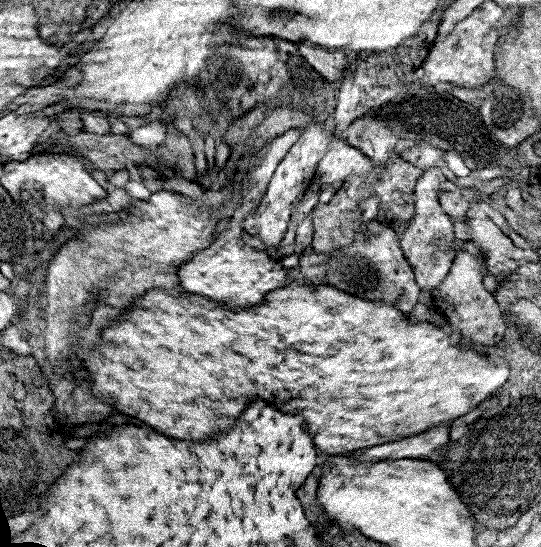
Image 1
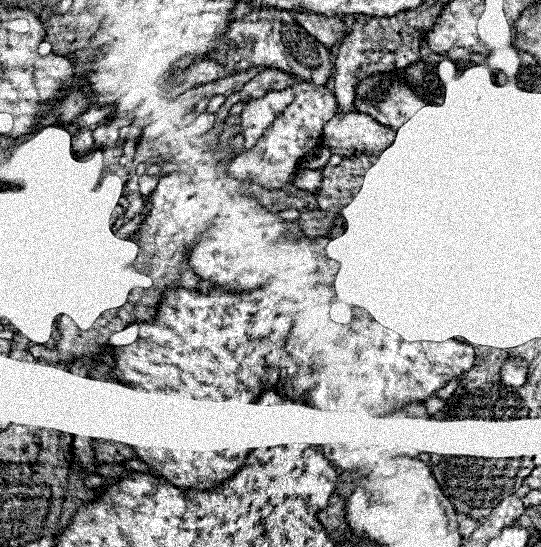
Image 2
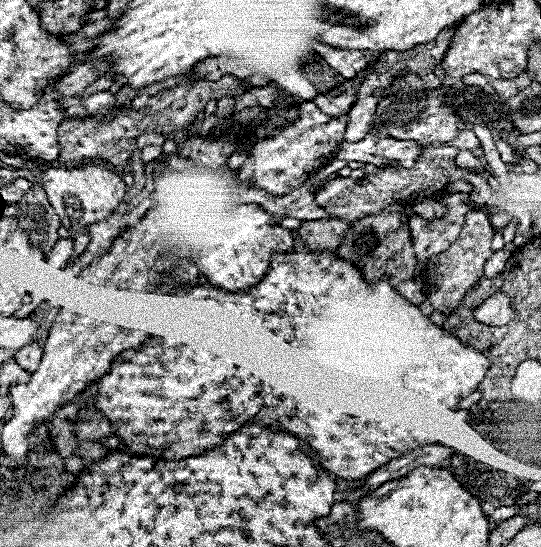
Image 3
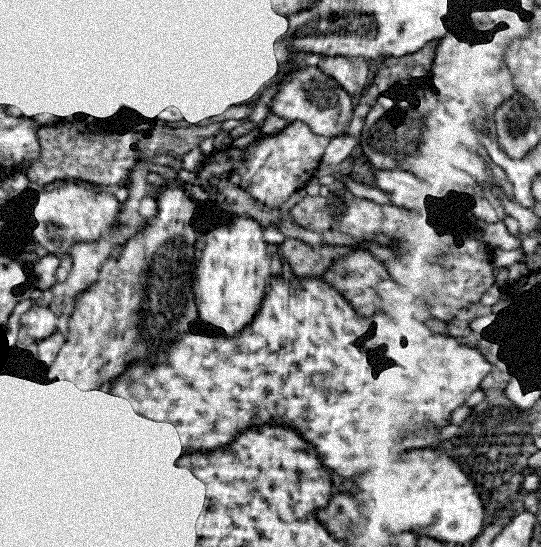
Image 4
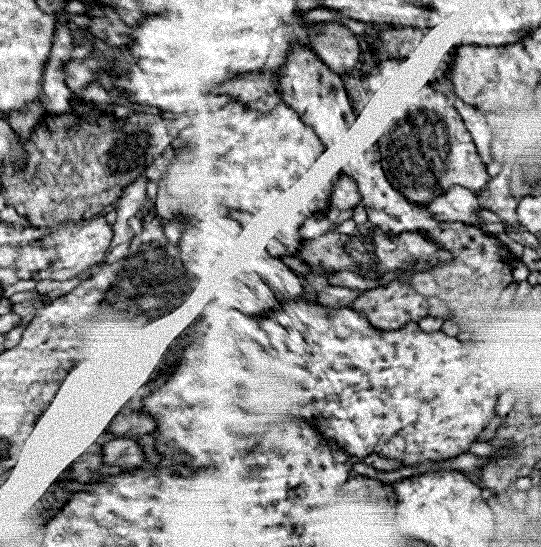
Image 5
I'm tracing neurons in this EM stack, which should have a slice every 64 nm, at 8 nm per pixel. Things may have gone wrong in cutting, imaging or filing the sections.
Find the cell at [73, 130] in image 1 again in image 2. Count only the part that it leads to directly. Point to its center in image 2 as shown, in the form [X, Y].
[81, 143]

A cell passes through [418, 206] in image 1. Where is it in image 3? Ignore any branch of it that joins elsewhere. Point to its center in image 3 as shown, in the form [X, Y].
[429, 238]

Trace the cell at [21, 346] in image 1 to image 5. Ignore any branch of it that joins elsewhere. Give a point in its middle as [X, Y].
[15, 336]

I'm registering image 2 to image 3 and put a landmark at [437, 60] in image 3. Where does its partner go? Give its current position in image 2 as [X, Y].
[421, 31]

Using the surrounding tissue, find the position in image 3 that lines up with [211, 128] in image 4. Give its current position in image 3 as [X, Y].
[217, 84]

